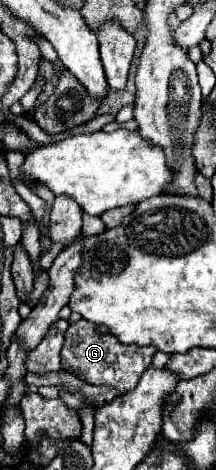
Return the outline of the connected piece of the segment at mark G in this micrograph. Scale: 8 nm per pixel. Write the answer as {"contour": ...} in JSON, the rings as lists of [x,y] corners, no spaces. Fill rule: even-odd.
{"contour":[[[80,319],[68,327],[64,333],[64,345],[62,345],[62,369],[70,373],[78,373],[82,379],[86,379],[92,385],[108,385],[118,389],[120,393],[132,391],[142,373],[150,367],[152,357],[156,349],[154,347],[138,347],[138,345],[122,345],[112,337],[112,333],[96,333],[88,321]]]}

